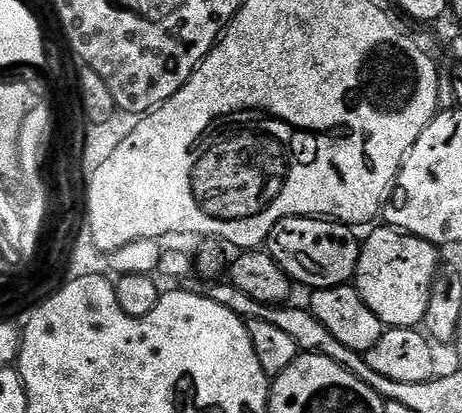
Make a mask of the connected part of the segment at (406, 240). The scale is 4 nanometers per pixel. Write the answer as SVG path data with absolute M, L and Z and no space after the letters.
M379 227L360 246L360 258L354 284L366 307L378 315L385 327L414 329L423 322L430 303L430 291L442 262L432 242L402 233L391 227Z

